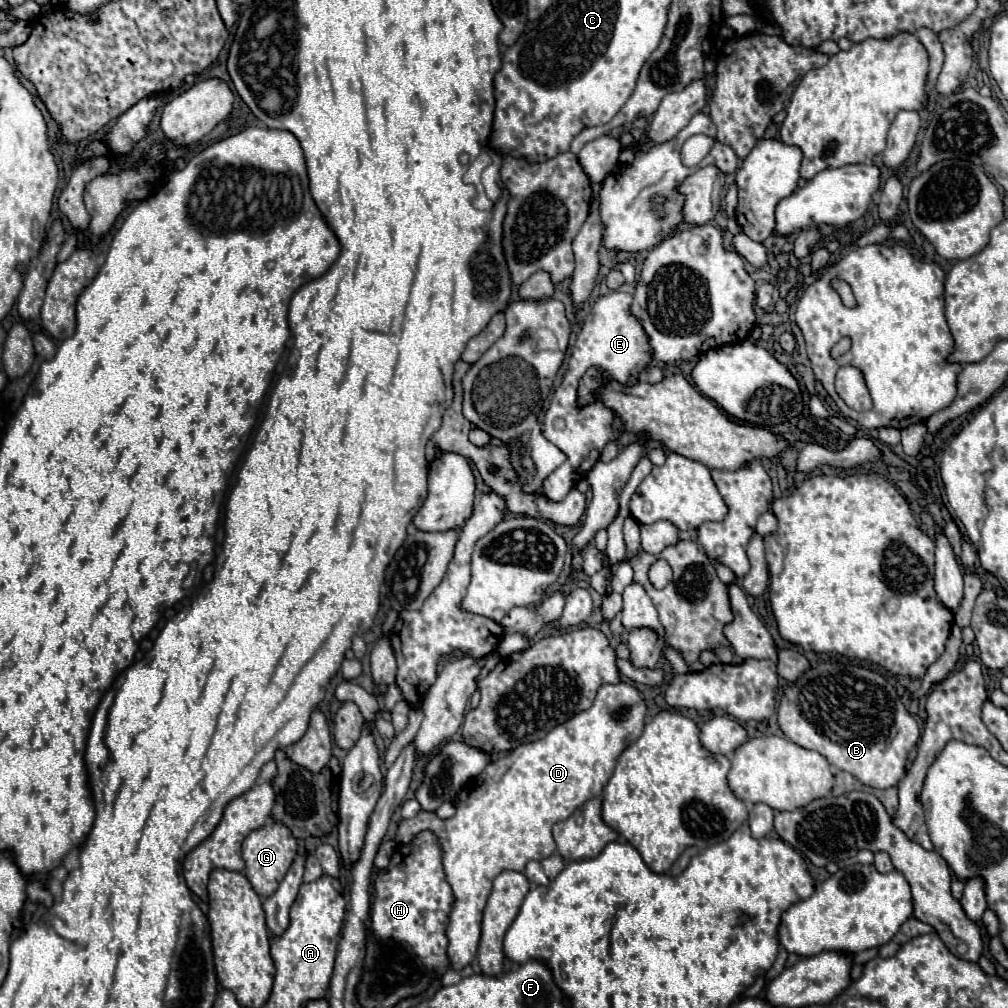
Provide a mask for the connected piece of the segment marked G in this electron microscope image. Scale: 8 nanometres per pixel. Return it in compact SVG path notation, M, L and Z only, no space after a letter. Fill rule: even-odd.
M270 823L270 825L264 825L256 831L252 831L244 843L242 843L242 859L246 863L246 871L244 875L248 877L248 881L252 883L254 891L260 895L260 897L270 897L280 881L284 879L290 863L294 861L296 857L296 849L298 849L298 843L296 839L292 837L292 833L288 831L288 827L280 825L280 823ZM290 855L290 859L288 859Z

